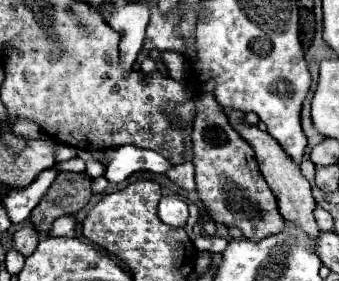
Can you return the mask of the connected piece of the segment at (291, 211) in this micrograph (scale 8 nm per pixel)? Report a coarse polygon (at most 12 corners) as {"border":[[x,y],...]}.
{"border":[[226,110],[236,132],[254,148],[278,210],[310,234],[318,230],[310,182],[270,134],[242,126]]}

